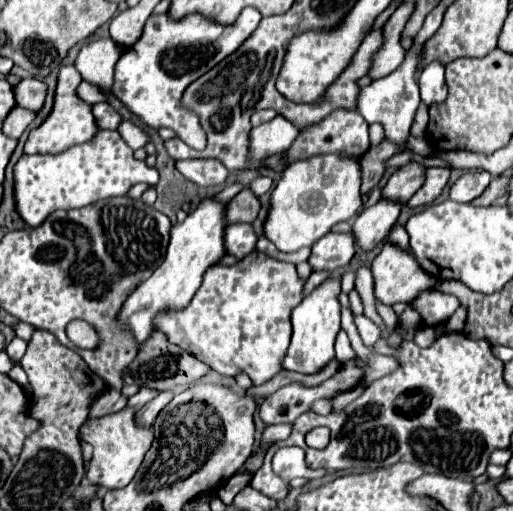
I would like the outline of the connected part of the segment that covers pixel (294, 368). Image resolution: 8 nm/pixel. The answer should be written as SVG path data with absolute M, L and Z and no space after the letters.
M330 278L322 286L318 286L310 296L298 304L292 312L292 342L290 348L282 360L282 368L290 372L300 372L300 374L316 374L320 372L332 358L334 358L334 338L340 330L340 278Z

